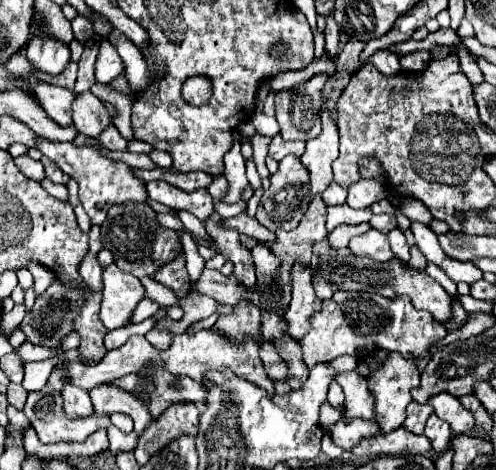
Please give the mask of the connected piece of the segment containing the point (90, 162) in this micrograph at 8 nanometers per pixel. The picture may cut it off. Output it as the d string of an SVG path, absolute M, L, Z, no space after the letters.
M38 139L38 147L46 157L56 161L64 173L68 173L74 181L78 181L80 185L78 195L88 217L92 219L92 225L100 225L106 219L106 213L112 205L122 205L128 201L132 203L146 201L144 183L140 183L140 179L132 175L132 169L126 163L106 159L92 147L76 147L72 143L52 143L46 139Z

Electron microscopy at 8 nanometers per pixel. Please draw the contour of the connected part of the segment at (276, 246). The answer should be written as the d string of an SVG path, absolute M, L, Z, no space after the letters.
M316 195L308 207L308 211L302 215L300 225L294 231L276 231L276 243L266 243L280 259L280 285L282 285L282 311L290 303L290 267L296 259L302 263L310 263L312 257L312 245L320 239L328 237L326 231L326 205L322 201L322 195Z

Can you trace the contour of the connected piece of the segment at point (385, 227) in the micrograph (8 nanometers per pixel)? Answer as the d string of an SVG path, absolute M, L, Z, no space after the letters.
M374 214L369 223L372 228L377 229L382 233L397 228L396 216L390 214Z

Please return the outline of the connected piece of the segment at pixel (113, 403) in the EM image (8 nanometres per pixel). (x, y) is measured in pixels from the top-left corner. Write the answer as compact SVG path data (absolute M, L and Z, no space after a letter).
M104 383L100 387L94 387L88 391L94 411L96 413L116 413L122 411L134 419L134 429L138 435L142 435L156 419L148 411L148 407L136 399L130 391L124 391L120 387L112 387L110 383Z

